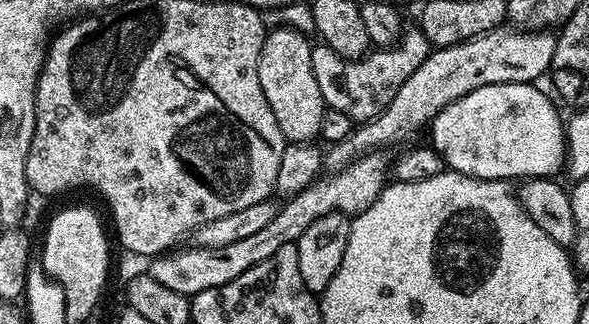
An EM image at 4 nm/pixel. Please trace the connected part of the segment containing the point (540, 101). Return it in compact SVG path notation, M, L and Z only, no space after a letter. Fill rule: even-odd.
M510 82L477 88L441 108L429 123L431 139L429 145L440 158L444 167L456 174L467 174L471 178L498 178L500 180L526 180L556 175L567 152L565 128L552 102L538 90L538 85L529 82Z

